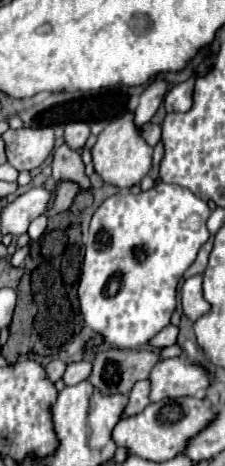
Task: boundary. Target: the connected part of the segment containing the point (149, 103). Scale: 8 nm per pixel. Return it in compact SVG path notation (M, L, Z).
M156 79L152 81L140 95L140 105L136 107L136 117L134 123L136 127L142 127L144 123L148 123L152 119L152 115L158 111L164 95L168 91L168 83L164 79Z

